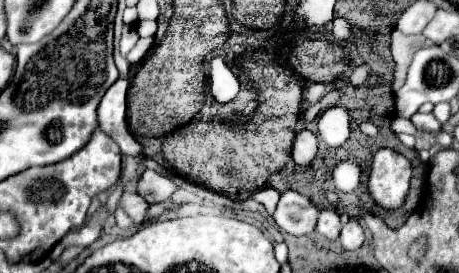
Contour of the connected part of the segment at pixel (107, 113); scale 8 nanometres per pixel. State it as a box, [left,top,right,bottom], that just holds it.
[97,78,143,156]

